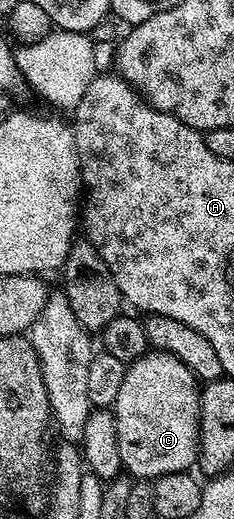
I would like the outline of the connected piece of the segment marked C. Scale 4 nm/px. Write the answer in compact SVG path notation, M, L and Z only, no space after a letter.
M149 350L125 367L122 386L118 386L114 415L118 454L122 454L123 471L127 475L140 482L154 482L159 476L187 472L197 463L200 450L200 390L201 385L191 370L165 352Z

